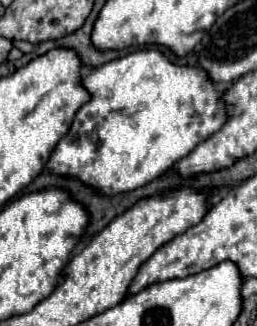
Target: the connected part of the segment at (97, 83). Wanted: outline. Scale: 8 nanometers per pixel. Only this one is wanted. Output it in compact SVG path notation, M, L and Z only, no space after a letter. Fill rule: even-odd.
M139 49L125 57L117 57L89 73L83 85L91 93L91 101L77 111L69 133L57 143L47 167L59 175L75 175L103 195L133 191L153 181L179 159L187 157L227 121L223 91L211 81L209 73L191 65L175 65L159 49Z

